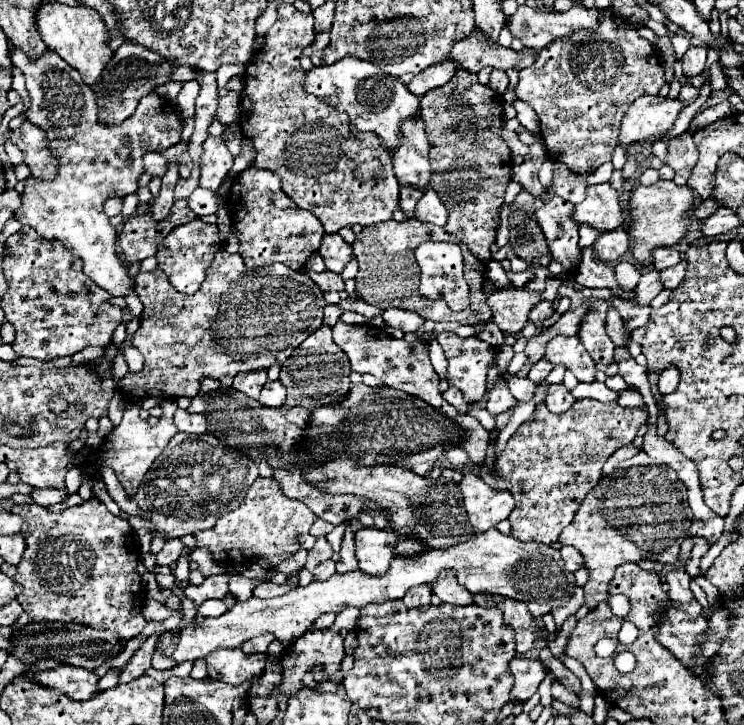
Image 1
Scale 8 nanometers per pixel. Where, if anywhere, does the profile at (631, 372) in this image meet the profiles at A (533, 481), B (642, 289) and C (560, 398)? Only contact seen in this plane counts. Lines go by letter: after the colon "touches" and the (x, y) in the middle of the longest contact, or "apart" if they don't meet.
A: touches (647, 415)
B: apart
C: apart

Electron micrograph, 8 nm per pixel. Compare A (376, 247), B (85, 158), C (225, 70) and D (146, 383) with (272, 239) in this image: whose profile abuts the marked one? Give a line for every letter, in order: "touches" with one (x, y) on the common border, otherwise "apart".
A: apart
B: apart
C: apart
D: touches (267, 265)

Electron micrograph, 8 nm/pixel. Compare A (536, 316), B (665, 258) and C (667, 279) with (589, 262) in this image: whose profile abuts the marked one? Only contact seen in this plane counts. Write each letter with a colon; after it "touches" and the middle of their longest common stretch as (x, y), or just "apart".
A: apart
B: apart
C: apart

